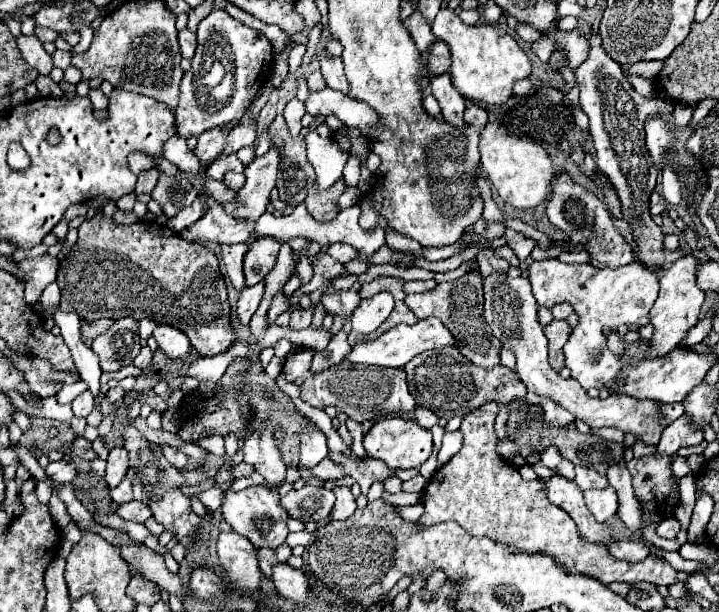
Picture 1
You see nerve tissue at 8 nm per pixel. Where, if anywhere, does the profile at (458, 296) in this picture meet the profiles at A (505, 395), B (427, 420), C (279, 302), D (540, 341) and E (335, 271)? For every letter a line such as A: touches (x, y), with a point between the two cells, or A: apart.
A: touches (476, 364)
B: apart
C: apart
D: touches (483, 316)
E: apart

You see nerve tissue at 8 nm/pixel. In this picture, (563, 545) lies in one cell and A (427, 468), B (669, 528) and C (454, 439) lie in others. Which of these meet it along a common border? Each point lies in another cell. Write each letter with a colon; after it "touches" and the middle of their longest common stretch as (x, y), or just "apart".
A: touches (433, 473)
B: apart
C: touches (457, 451)

